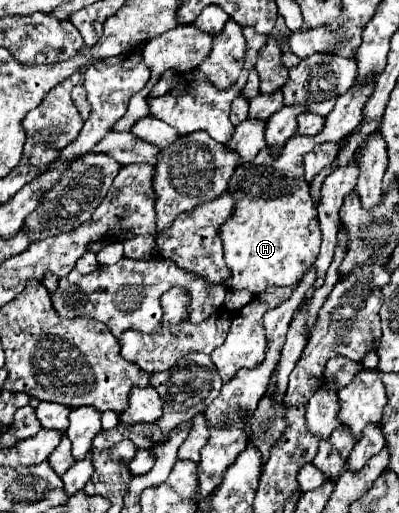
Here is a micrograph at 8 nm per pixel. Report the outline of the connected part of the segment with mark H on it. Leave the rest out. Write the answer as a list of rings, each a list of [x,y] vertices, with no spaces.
[[[354,83],[354,87],[350,87],[350,91],[346,91],[346,95],[338,97],[336,107],[326,117],[326,125],[324,125],[322,133],[318,133],[314,137],[294,135],[278,157],[274,157],[272,151],[268,147],[264,147],[256,155],[254,161],[236,167],[236,171],[230,179],[230,185],[228,185],[228,191],[232,193],[234,201],[236,201],[236,211],[234,211],[232,219],[226,221],[222,227],[224,259],[232,271],[232,277],[226,283],[228,289],[248,289],[250,293],[256,295],[256,293],[262,293],[270,285],[298,285],[298,281],[302,279],[302,273],[314,265],[314,261],[318,257],[318,247],[320,247],[320,227],[318,227],[318,219],[316,219],[316,203],[312,201],[310,185],[304,179],[302,157],[308,151],[312,151],[312,147],[318,143],[326,143],[326,141],[338,143],[348,133],[352,133],[354,127],[358,127],[358,119],[362,119],[362,107],[366,105],[366,99],[370,99],[372,89],[374,89],[372,83],[362,83],[362,87],[358,87],[358,83]]]

